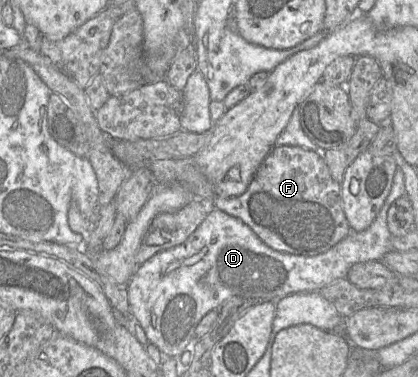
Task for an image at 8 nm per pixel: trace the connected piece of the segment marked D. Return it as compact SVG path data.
M382 206L366 230L351 231L334 247L316 256L293 255L273 250L240 219L215 208L183 244L159 252L137 267L127 283L131 317L139 322L149 342L156 345L162 353L171 357L180 356L195 337L195 329L201 319L211 310L219 309L231 298L241 297L258 304L277 302L295 293L319 292L332 281L346 278L354 264L381 261L386 253L392 251L392 234L387 226L388 208Z

